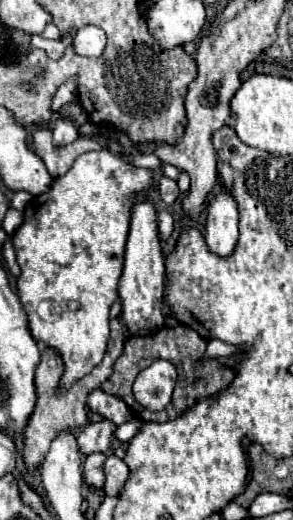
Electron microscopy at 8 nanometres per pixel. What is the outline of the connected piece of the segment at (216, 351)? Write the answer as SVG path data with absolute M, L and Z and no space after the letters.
M210 339L208 341L208 349L206 349L206 357L222 357L222 355L234 355L238 351L238 347L228 345L220 339Z

